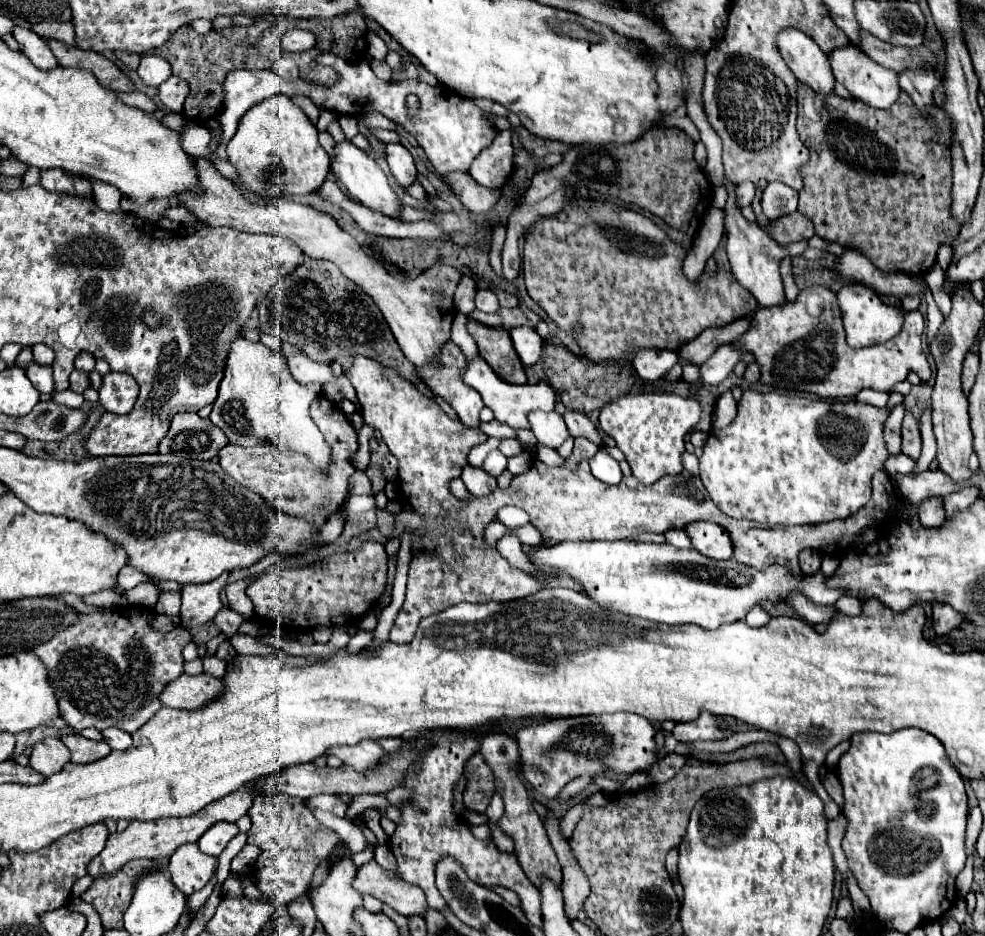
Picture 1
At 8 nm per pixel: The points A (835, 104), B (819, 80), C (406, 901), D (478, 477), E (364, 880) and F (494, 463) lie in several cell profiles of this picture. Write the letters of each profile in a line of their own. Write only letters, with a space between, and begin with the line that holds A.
A
B
C E
D
F

